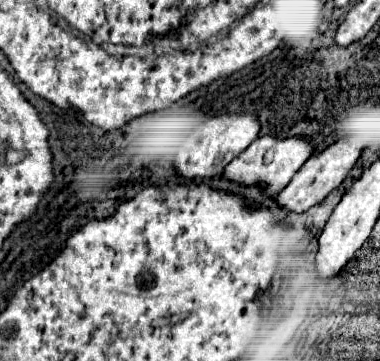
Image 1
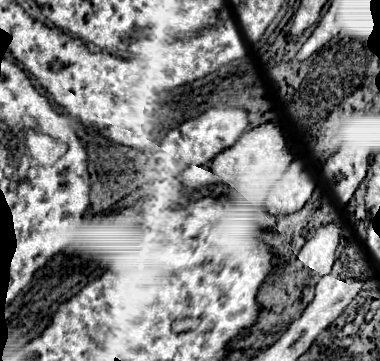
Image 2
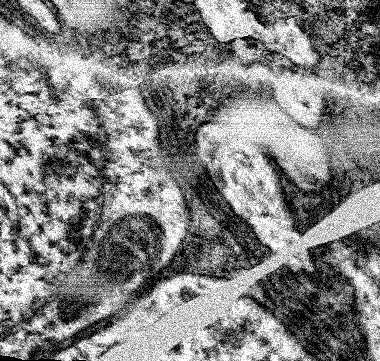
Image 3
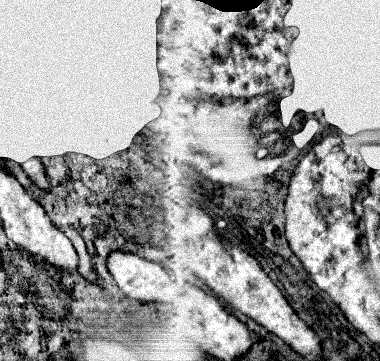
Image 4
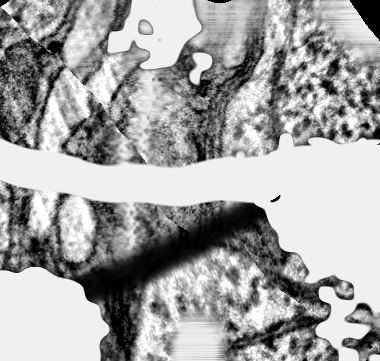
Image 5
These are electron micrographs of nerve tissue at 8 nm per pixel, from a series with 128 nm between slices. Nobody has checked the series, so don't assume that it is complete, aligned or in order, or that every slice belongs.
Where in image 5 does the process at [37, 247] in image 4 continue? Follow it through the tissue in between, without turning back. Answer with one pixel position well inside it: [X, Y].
[94, 16]

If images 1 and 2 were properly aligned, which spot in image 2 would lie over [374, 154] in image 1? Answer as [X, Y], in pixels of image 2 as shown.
[336, 153]

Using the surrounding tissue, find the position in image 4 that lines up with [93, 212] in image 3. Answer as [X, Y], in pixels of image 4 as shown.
[254, 84]

